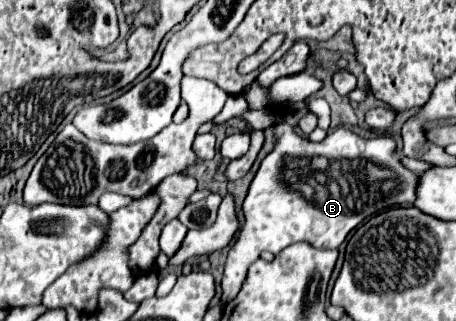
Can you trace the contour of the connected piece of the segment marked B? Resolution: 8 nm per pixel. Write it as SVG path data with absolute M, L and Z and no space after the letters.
M276 124L276 146L262 160L256 178L250 184L248 196L244 200L246 224L240 230L236 244L232 246L226 270L222 278L222 302L232 302L240 292L248 268L260 258L260 254L272 252L280 254L286 246L296 242L308 242L314 248L338 248L350 230L360 226L370 216L392 208L410 206L416 198L416 174L406 170L396 156L396 142L392 137L360 138L356 132L346 128L332 130L322 142L312 142L292 130L290 124Z

